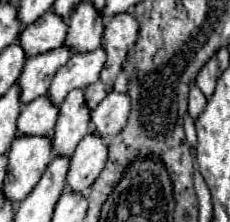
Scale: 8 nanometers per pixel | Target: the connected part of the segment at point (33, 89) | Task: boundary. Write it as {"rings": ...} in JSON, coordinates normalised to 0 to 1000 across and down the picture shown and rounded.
{"rings":[[[270,198],[261,216],[113,261],[104,315],[78,360],[78,378],[96,396],[96,459],[104,468],[139,459],[148,441],[209,414],[243,315],[296,279],[304,243],[313,243],[313,225],[287,198]]]}

